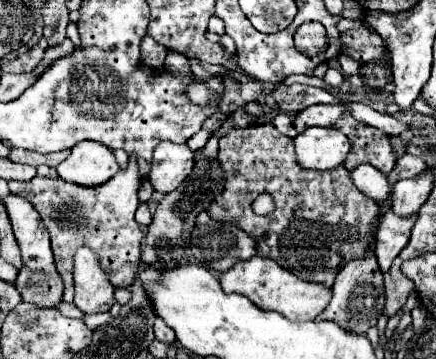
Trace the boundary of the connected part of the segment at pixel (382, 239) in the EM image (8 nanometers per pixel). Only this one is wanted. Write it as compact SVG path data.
M391 209L385 211L385 215L379 221L379 233L377 233L377 245L375 255L379 261L381 271L389 271L393 259L401 253L401 249L409 243L411 227L415 225L417 215L399 217Z

